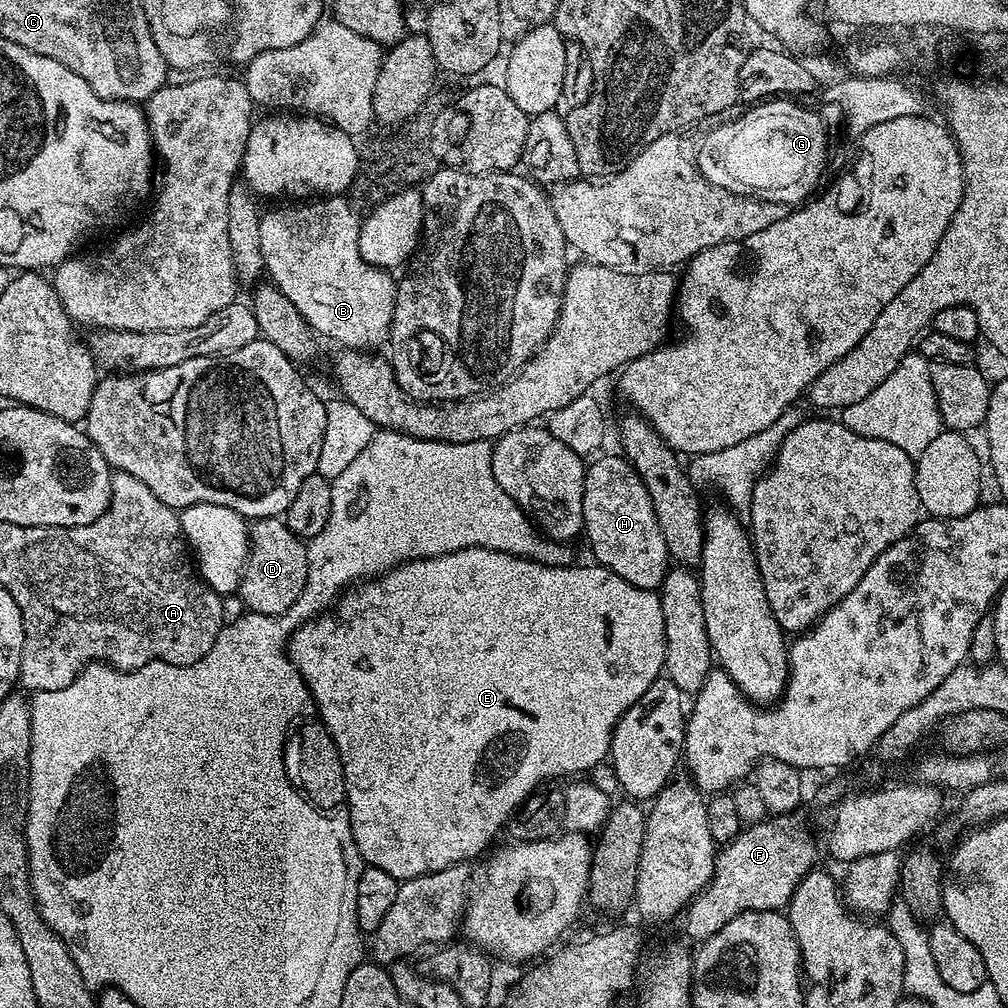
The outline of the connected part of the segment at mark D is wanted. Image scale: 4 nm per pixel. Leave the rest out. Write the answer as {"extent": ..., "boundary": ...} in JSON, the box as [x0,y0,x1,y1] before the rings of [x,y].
{"extent":[238,516,308,616],"boundary":[[[267,516],[264,520],[252,520],[248,533],[248,560],[244,564],[244,573],[240,575],[238,596],[244,599],[244,608],[250,612],[281,616],[302,594],[308,577],[308,549],[305,541],[294,535],[281,517]]]}

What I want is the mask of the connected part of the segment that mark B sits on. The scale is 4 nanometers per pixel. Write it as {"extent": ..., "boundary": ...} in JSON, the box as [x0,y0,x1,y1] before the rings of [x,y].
{"extent":[260,195,396,350],"boundary":[[[343,195],[312,198],[307,202],[292,202],[289,208],[272,208],[260,218],[262,258],[271,283],[276,285],[306,318],[313,333],[325,336],[336,344],[352,350],[364,350],[367,344],[383,345],[392,328],[392,311],[396,301],[396,285],[391,271],[375,268],[362,258],[358,250],[361,213],[356,213],[351,199]]]}

